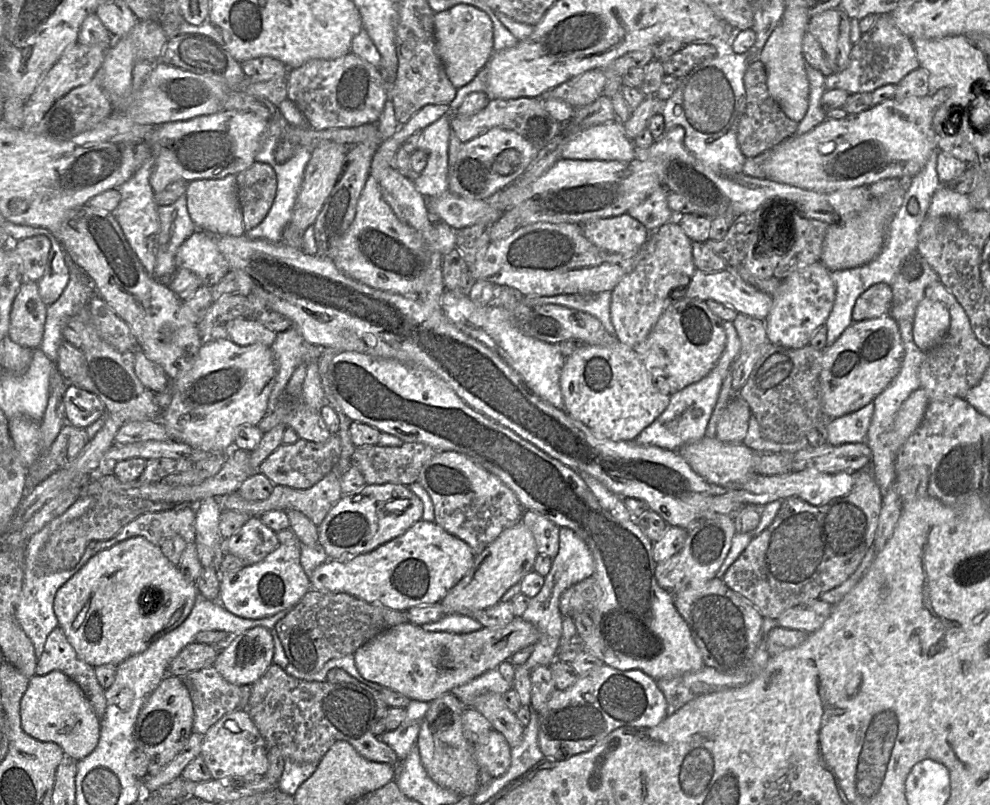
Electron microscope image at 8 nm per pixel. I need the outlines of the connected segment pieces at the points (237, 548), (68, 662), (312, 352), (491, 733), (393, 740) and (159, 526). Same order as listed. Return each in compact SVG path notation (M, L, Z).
M252 516L233 536L223 539L223 558L225 553L230 553L252 565L263 560L278 545L276 532L263 524L259 516Z
M58 625L47 637L35 674L45 675L54 670L65 673L82 688L95 713L102 719L107 700L105 689L98 682L94 668L78 657L64 630Z
M295 327L276 333L271 346L276 359L276 376L268 399L267 414L271 414L288 384L294 370L300 364L318 360L321 347L308 343Z
M492 729L472 738L476 761L493 778L504 775L511 764L511 747L505 737Z
M412 700L405 709L407 716L400 726L377 736L395 751L399 760L405 759L412 748L417 746L421 725L428 710L425 704L418 704L415 700Z
M190 507L142 514L112 538L98 541L95 553L135 536L143 536L161 546L166 538L175 535L181 536L186 543L196 543L195 513Z

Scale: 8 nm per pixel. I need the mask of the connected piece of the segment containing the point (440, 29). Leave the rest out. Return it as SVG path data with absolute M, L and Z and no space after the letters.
M458 4L435 14L434 39L436 53L456 89L471 82L486 66L494 52L492 22L484 12L469 5Z

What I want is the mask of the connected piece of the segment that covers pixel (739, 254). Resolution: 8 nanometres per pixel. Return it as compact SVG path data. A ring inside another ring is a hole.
M773 199L762 204L756 211L737 217L729 225L722 240L707 239L704 243L721 257L729 268L741 266L746 255L757 246L766 245L773 250L780 251L784 250L787 245L786 251L773 271L773 276L782 280L794 271L820 261L828 227L829 224L825 222L804 217L788 201Z

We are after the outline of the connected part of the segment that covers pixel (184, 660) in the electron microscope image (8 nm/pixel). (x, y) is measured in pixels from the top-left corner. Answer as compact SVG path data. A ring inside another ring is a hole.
M193 642L171 661L167 675L182 677L192 671L213 667L218 654L219 650L213 645Z

